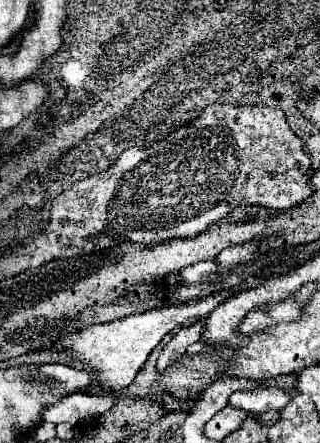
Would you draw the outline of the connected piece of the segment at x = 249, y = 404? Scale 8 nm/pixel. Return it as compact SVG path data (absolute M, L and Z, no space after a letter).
M256 387L256 389L246 389L246 391L236 391L230 395L230 405L244 409L248 413L264 413L270 409L284 409L292 401L290 389L282 387Z

